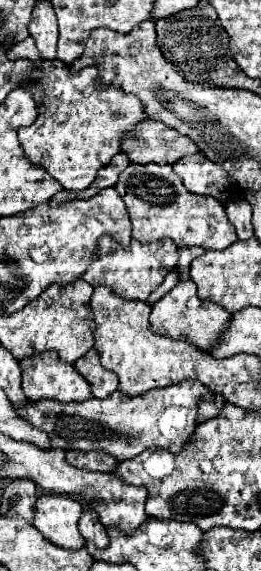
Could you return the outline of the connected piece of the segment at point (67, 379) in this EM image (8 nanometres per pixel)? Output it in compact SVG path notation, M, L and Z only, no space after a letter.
M39 352L33 356L21 358L19 368L21 368L21 388L29 400L51 398L59 402L81 402L91 398L89 384L85 382L85 378L71 364L59 362L57 352Z

